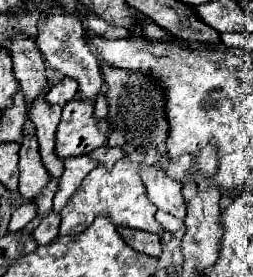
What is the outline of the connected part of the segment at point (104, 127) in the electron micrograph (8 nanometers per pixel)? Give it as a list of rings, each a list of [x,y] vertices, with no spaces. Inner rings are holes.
[[[72,99],[62,107],[62,119],[56,131],[56,155],[76,157],[106,145],[110,127],[106,119],[96,121],[94,103],[86,99]]]

